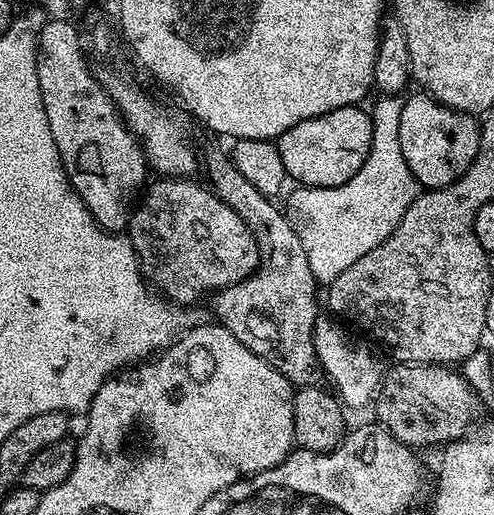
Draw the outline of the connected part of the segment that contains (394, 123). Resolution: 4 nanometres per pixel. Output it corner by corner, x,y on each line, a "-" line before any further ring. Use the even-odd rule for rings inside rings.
399,96
378,97
372,108
369,108
373,138
371,149
357,174
336,188
296,187
291,196
290,215
293,217
295,231
305,246
309,258
309,270
320,285
330,286
334,280
357,258
365,258
372,252
401,222
405,210
415,201
417,185
415,175
405,162
401,152
401,110
403,100

